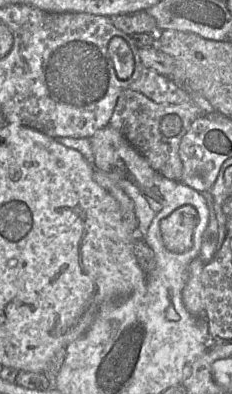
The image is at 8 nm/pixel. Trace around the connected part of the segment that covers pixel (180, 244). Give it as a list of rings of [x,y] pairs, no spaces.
[[[183,205],[163,218],[159,229],[165,247],[175,253],[188,251],[193,244],[193,231],[197,222],[197,210],[191,205]]]

